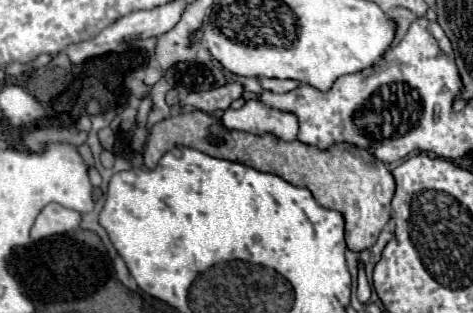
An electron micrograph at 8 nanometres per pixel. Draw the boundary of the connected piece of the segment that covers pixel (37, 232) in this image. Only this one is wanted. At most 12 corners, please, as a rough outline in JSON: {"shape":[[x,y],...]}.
{"shape":[[59,203],[41,209],[31,239],[67,233],[81,215]]}

